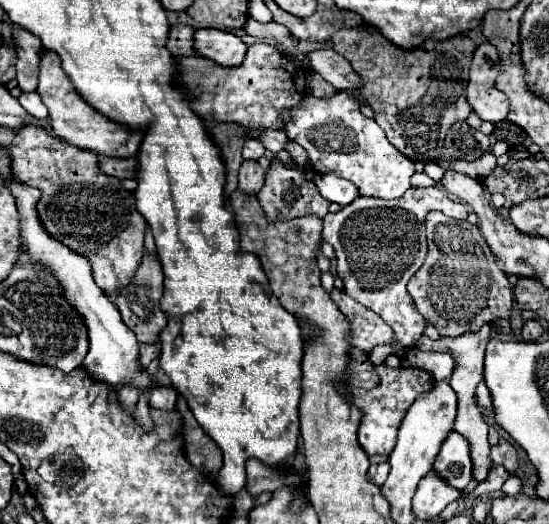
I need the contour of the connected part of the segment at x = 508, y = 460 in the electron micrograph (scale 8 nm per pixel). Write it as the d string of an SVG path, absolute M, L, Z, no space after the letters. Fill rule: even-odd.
M499 440L499 444L491 446L491 460L503 464L507 470L515 470L517 464L517 448L509 440Z

